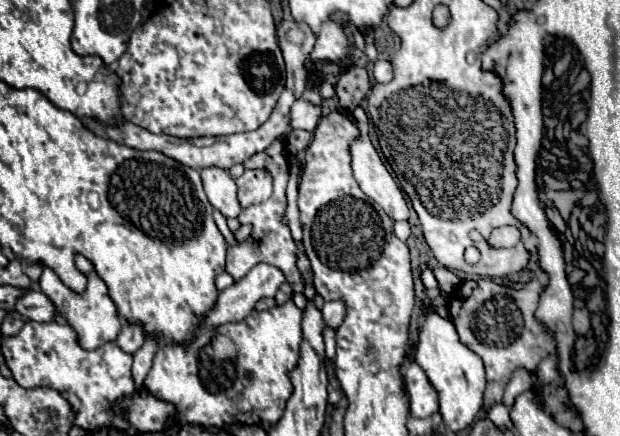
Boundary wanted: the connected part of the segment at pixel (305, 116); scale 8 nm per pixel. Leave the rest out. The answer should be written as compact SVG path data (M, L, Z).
M295 100L293 102L293 108L289 112L289 128L291 130L297 130L297 128L303 128L303 130L309 130L313 132L319 118L321 118L321 106L313 106L305 100Z

